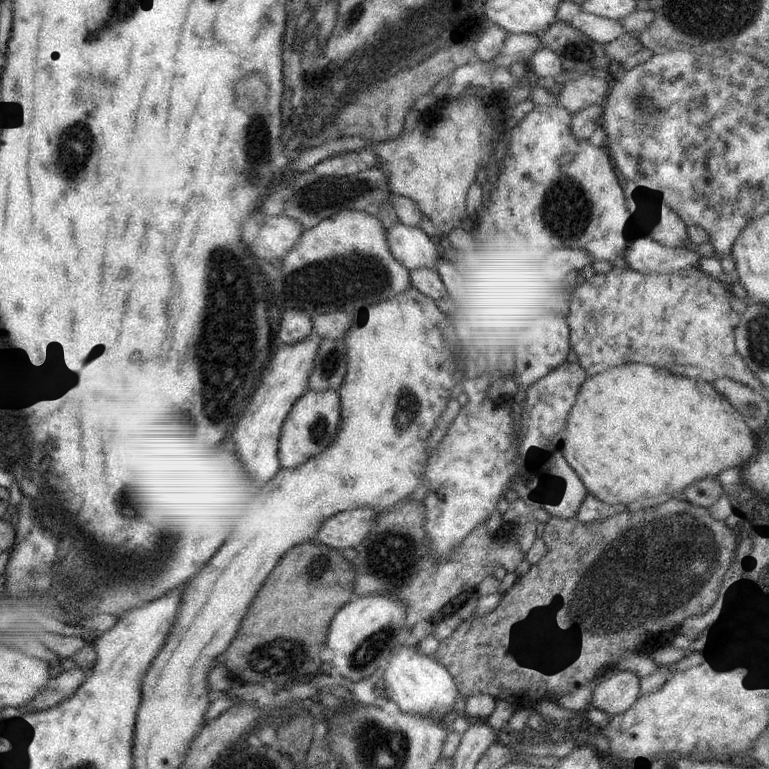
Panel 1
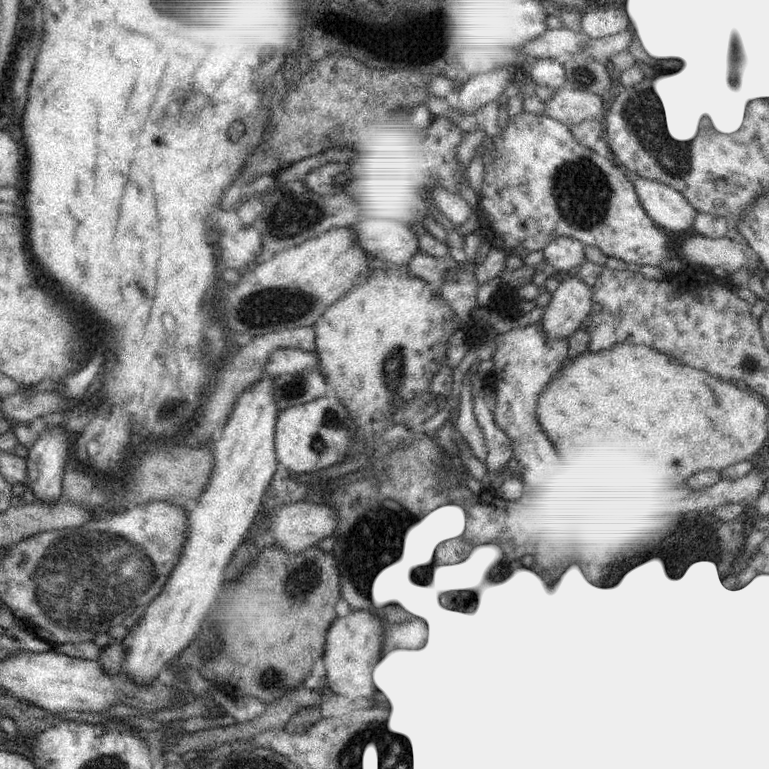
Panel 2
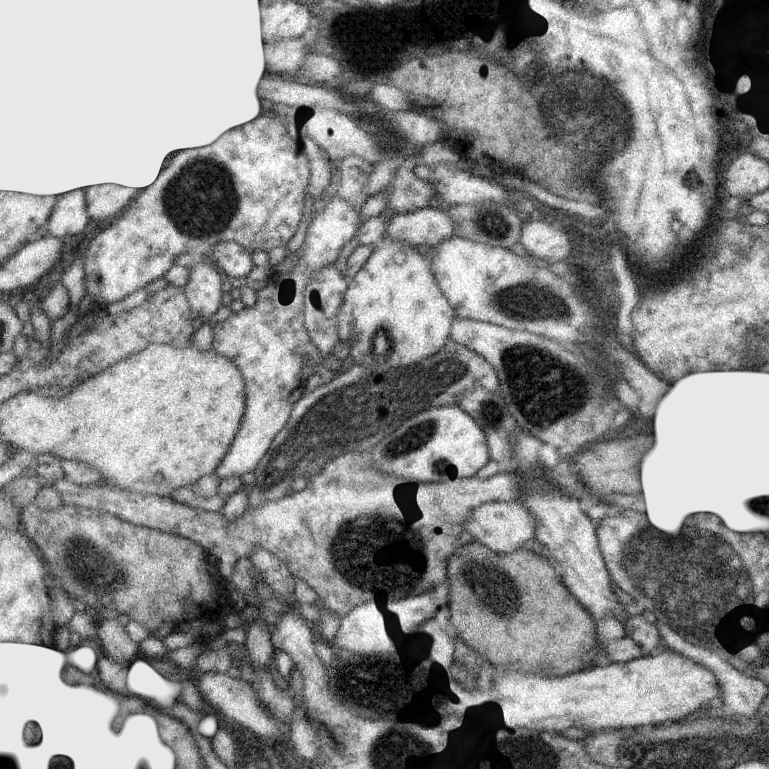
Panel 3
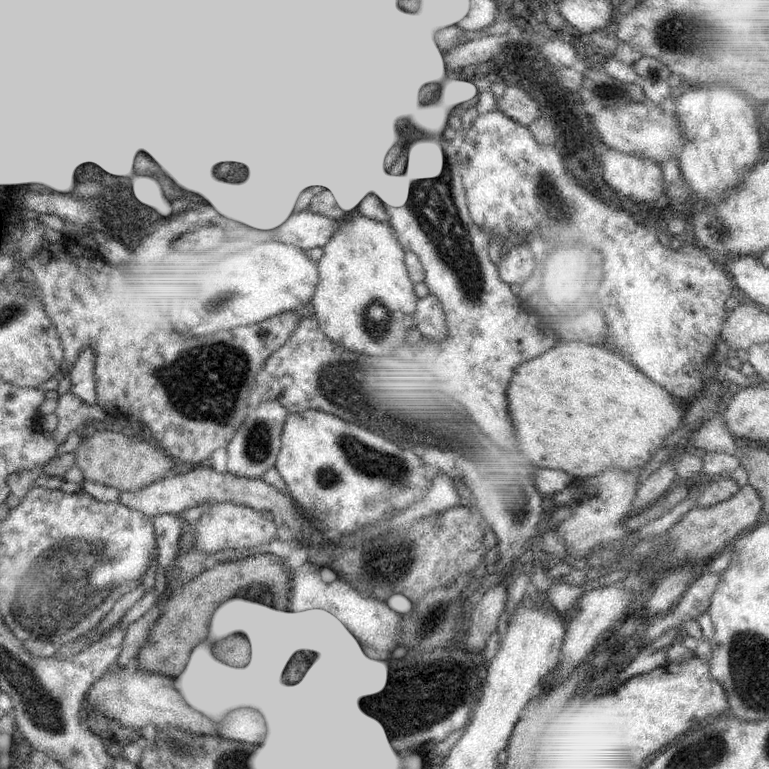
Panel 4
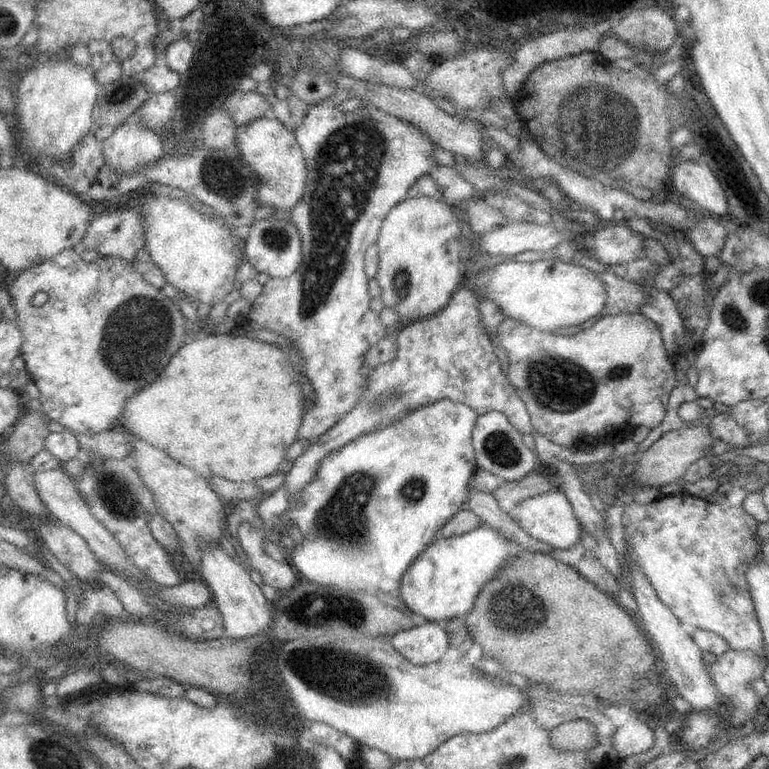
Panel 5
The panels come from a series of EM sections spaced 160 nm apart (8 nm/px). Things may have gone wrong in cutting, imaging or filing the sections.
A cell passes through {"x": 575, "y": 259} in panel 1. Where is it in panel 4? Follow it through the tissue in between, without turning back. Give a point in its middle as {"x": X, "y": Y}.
{"x": 518, "y": 265}

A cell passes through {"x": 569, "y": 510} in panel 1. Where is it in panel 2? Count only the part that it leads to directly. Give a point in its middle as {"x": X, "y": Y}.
{"x": 526, "y": 362}

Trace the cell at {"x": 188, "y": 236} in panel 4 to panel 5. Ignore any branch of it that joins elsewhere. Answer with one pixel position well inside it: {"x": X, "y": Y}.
{"x": 620, "y": 244}

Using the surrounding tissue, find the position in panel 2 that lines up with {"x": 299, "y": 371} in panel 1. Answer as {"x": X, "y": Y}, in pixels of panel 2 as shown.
{"x": 282, "y": 378}

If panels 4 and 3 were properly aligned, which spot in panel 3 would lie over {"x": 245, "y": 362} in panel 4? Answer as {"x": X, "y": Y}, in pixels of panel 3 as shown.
{"x": 518, "y": 366}

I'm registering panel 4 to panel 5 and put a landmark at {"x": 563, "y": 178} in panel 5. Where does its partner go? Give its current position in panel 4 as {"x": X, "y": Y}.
{"x": 223, "y": 171}

